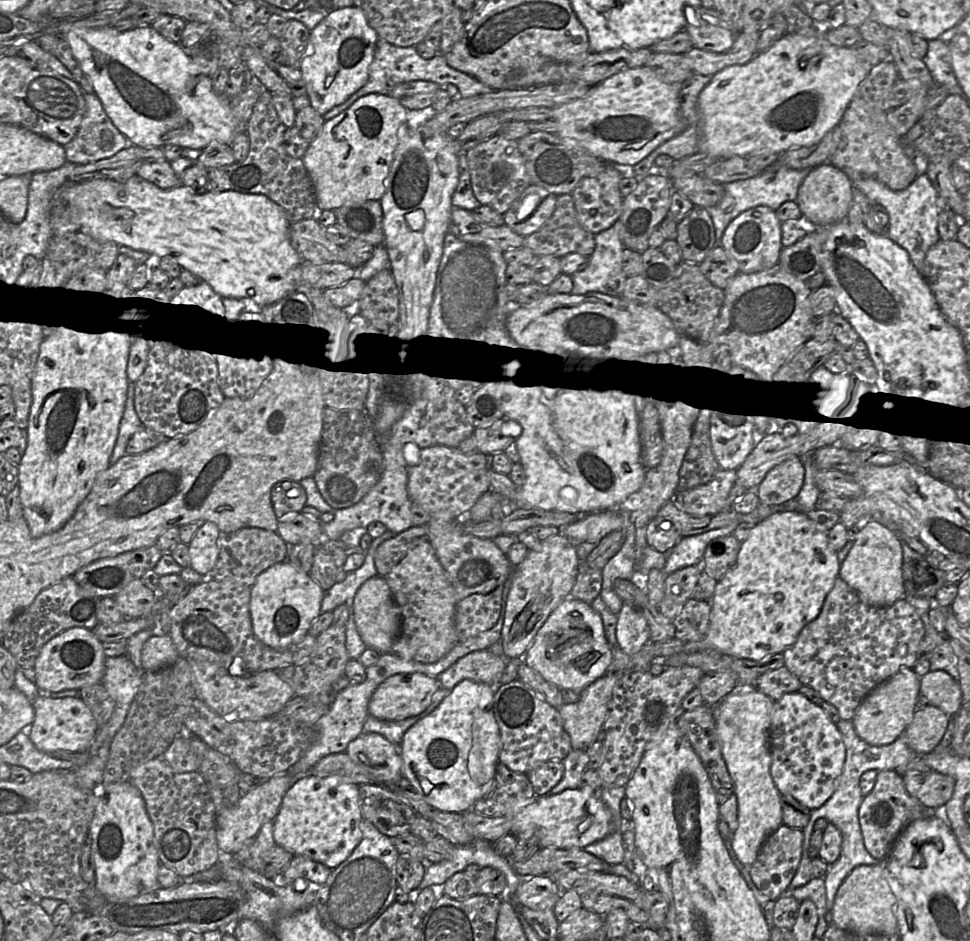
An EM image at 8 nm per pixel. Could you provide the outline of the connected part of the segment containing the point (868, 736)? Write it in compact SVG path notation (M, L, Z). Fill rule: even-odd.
M902 667L895 675L874 688L861 702L852 719L856 733L873 746L894 742L911 722L919 695L920 677L914 669Z

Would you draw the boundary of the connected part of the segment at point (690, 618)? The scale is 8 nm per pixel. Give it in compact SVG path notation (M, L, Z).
M689 598L673 619L675 638L681 641L699 641L705 637L710 624L711 602Z

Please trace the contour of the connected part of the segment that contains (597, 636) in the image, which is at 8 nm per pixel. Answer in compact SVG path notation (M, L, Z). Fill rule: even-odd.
M568 597L550 614L537 632L533 642L523 656L523 661L538 672L546 681L561 689L581 692L591 683L604 676L613 660L613 646L605 635L603 621L591 604Z

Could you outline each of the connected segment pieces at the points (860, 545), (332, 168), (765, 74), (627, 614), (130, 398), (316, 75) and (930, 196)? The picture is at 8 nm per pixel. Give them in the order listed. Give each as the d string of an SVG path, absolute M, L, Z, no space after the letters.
M874 520L869 521L840 564L838 576L857 593L864 604L872 607L888 607L905 598L903 549L900 539L886 526Z
M376 93L357 99L345 111L325 121L301 158L313 186L316 209L331 211L346 204L380 200L386 191L385 179L389 174L398 145L398 129L406 122L407 109L405 107L395 98Z
M786 33L748 63L728 66L710 77L698 97L698 152L705 152L716 159L726 159L759 153L780 155L792 148L812 146L839 124L872 67L853 47L831 44L825 33L812 36Z
M624 603L617 615L616 645L626 654L638 653L650 641L650 629L643 613Z
M129 381L127 400L124 414L120 421L118 437L110 458L111 465L116 463L121 457L126 455L126 446L130 438L144 426L137 415L135 404L135 383Z
M345 7L330 11L310 31L306 53L299 70L306 85L310 106L321 116L345 102L368 80L379 37L367 22L359 7Z
M927 174L918 175L903 190L892 190L881 181L868 176L853 179L853 187L861 190L871 203L884 206L889 214L887 236L904 248L915 268L922 275L924 259L928 250L939 240L938 219L945 209L945 201L928 178Z

